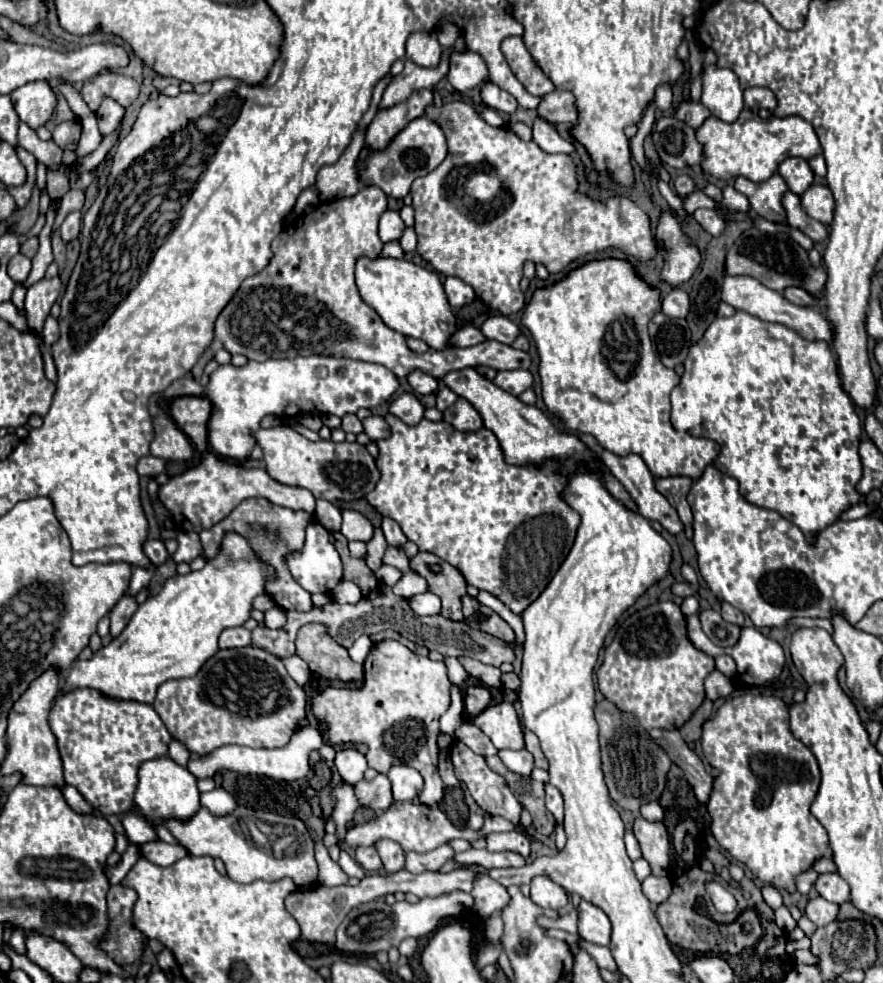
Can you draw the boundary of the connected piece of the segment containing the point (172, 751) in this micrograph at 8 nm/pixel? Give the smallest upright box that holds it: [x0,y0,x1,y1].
[168,740,190,766]

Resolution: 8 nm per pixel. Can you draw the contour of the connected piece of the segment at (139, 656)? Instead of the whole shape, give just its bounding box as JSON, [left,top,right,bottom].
[58,534,274,704]

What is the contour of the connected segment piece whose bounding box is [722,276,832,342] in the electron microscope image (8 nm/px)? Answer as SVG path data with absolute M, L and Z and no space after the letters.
M726 276L726 280L722 282L722 302L734 306L736 310L744 310L760 320L778 322L788 328L794 328L808 340L826 340L826 342L832 340L832 326L816 308L800 308L796 304L790 304L780 292L766 288L764 284L760 284L750 276Z

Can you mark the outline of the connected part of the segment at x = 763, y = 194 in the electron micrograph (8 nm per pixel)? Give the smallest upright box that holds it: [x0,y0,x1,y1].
[734,172,788,218]

